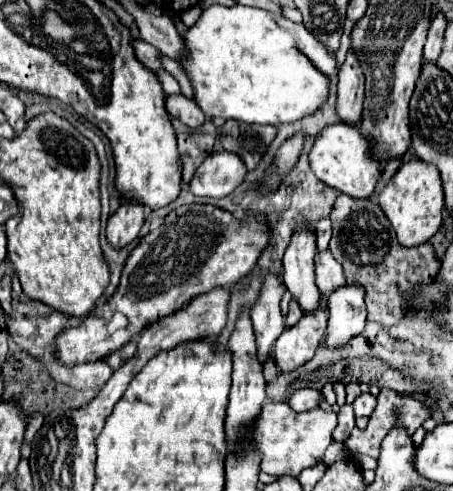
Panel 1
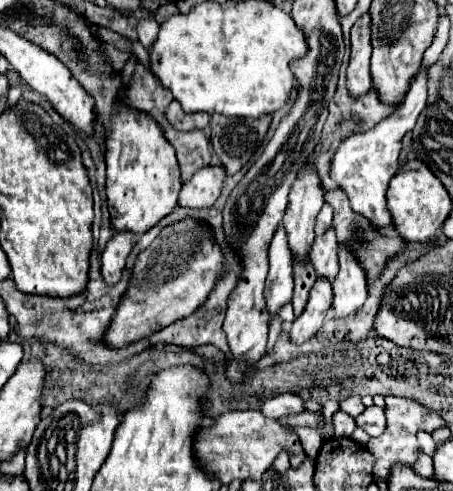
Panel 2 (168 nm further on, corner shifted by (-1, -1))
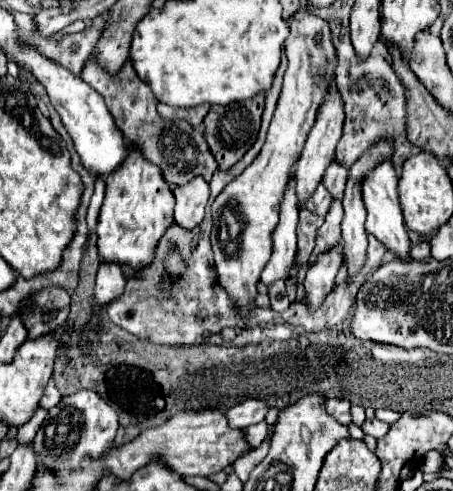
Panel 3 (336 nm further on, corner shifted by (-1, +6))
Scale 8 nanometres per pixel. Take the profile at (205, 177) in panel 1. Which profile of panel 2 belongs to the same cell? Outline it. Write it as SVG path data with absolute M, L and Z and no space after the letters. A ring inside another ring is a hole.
M204 166L200 168L192 180L184 182L180 192L180 206L190 208L206 208L216 202L216 198L222 192L224 180L228 178L224 166Z

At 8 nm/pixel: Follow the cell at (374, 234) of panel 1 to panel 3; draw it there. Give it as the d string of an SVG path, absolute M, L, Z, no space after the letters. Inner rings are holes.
M332 161L330 167L326 169L326 173L322 177L322 183L330 191L332 197L342 199L342 189L346 185L346 173L348 173L348 169L344 165L340 165L338 161Z

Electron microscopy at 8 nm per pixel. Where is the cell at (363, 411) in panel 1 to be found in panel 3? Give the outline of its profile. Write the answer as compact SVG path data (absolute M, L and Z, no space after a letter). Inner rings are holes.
M376 417L374 419L366 419L364 425L362 425L362 431L366 435L372 435L374 439L382 439L388 433L388 429L390 429L390 425L380 421L380 419L376 419Z

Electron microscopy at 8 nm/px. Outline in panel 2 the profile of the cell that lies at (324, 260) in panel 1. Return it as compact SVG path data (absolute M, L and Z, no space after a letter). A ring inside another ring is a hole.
M334 230L326 232L326 236L318 236L312 244L309 259L316 268L316 274L326 280L334 280L338 274L338 242Z

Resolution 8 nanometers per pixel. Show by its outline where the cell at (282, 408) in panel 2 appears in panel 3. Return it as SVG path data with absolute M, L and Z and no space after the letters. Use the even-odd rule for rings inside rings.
M248 399L248 401L228 409L226 411L226 421L232 429L246 429L254 423L260 423L264 419L266 411L268 411L268 407L262 401Z

